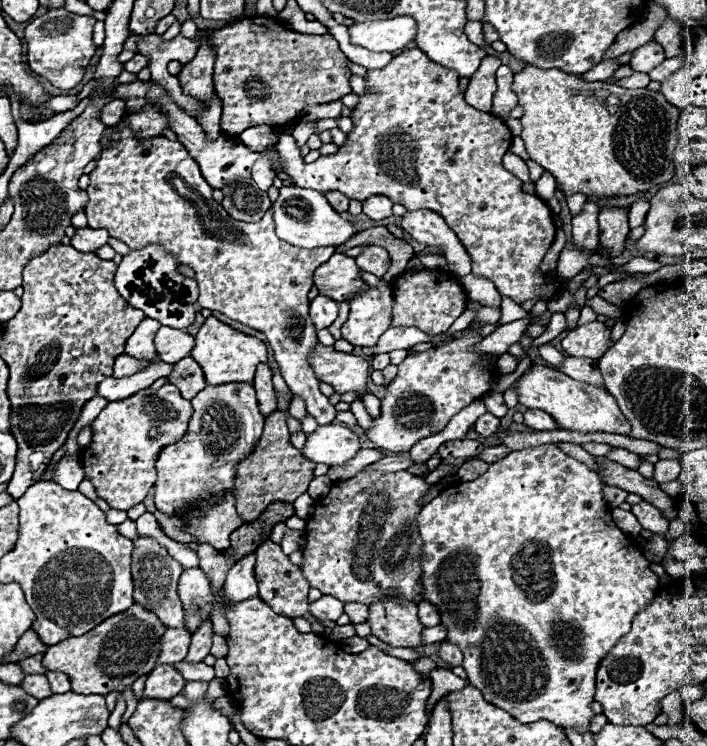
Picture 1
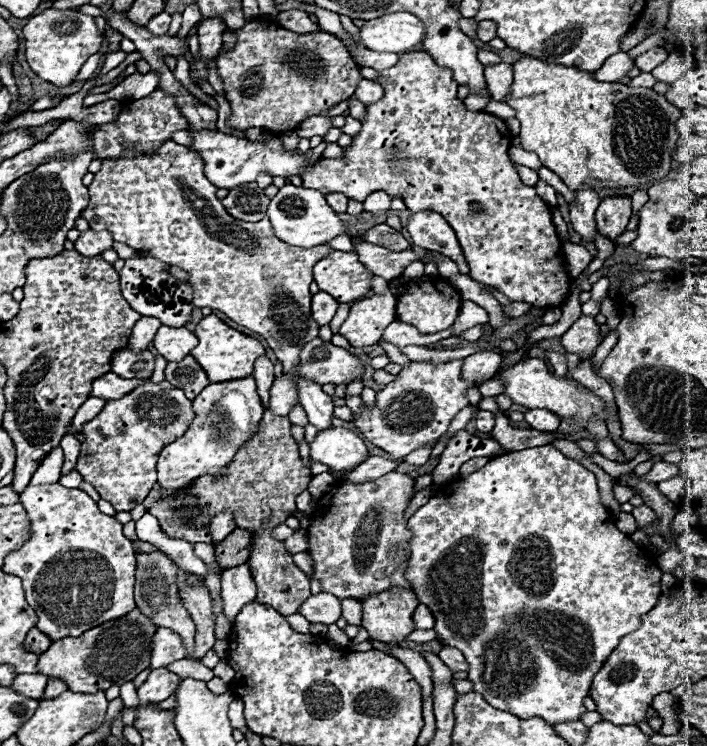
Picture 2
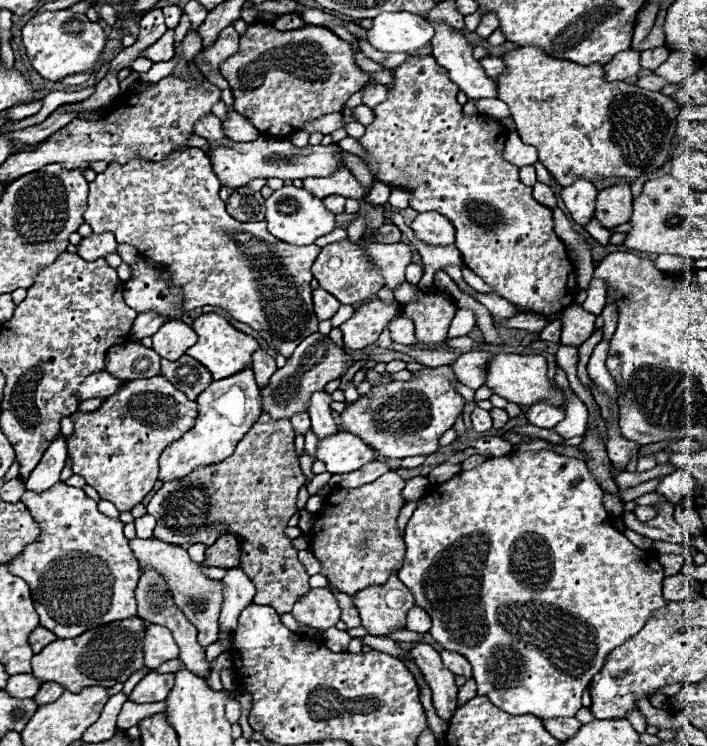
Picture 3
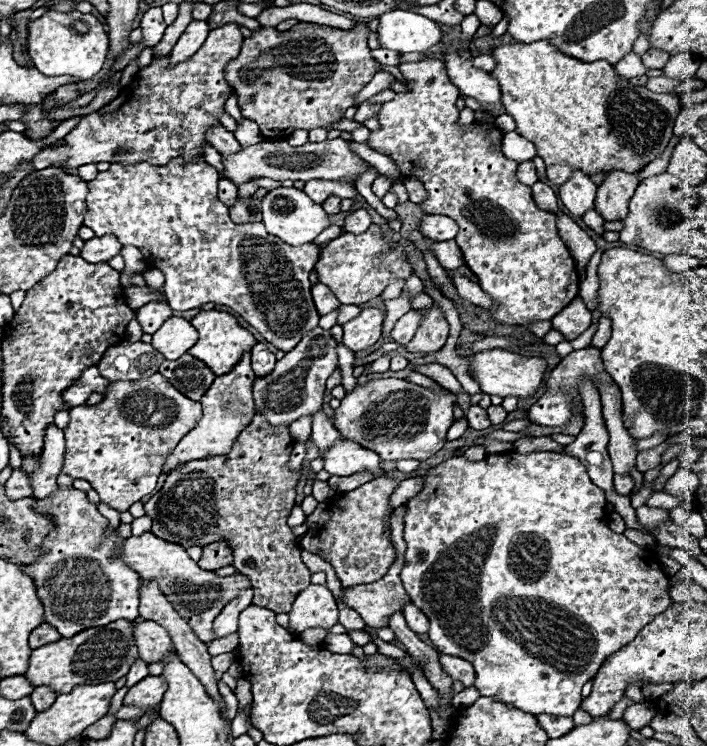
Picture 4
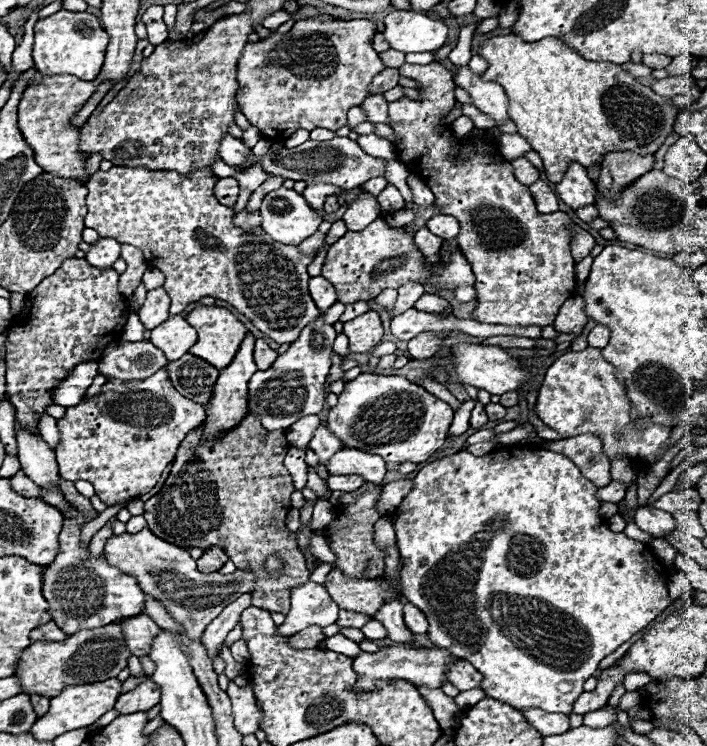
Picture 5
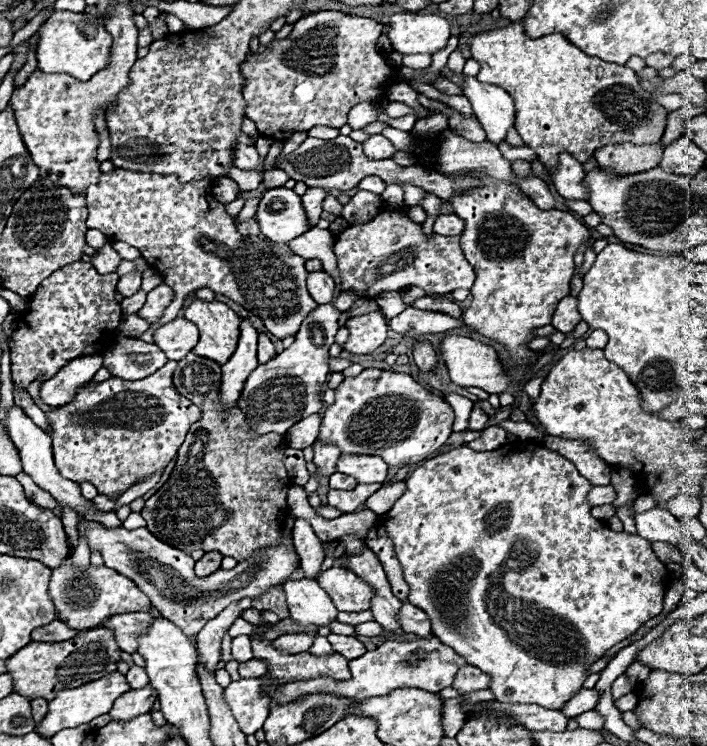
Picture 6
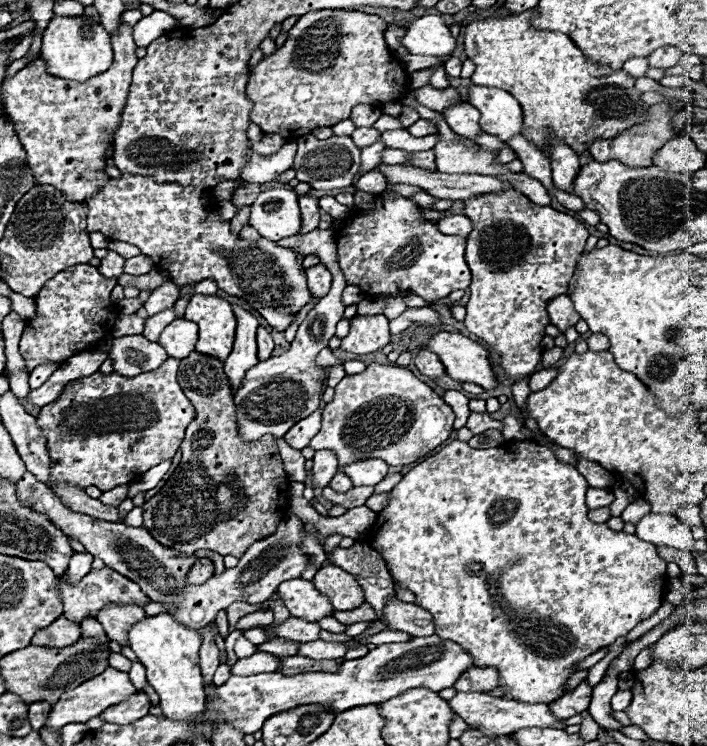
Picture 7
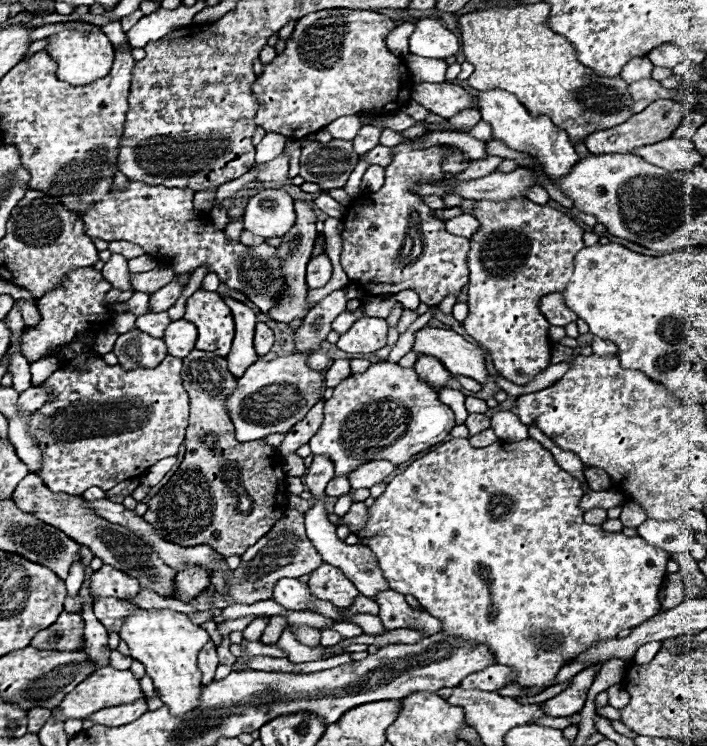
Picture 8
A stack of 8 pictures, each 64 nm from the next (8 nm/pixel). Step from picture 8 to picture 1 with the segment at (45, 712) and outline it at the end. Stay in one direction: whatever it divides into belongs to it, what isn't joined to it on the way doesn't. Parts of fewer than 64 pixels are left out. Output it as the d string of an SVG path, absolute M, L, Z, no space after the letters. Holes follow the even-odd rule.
M46 672L48 682L50 682L50 690L52 694L64 694L70 690L70 680L66 674L62 672Z

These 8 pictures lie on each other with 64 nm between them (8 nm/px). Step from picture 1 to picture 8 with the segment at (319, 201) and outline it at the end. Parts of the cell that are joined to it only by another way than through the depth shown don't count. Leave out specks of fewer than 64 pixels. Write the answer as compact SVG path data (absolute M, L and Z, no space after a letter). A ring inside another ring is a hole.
M262 190L244 208L244 230L262 238L280 238L294 226L294 198L284 190Z

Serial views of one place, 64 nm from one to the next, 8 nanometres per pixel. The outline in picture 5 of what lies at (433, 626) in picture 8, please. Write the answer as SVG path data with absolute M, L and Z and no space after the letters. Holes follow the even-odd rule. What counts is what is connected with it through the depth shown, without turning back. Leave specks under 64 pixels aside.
M404 604L404 624L412 634L426 634L428 632L428 620L422 614L422 610L416 610L412 604Z

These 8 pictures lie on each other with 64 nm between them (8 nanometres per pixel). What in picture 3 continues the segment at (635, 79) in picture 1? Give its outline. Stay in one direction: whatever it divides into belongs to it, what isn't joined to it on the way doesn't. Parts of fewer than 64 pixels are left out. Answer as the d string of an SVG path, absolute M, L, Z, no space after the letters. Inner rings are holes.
M642 76L642 78L636 82L636 86L646 88L646 90L652 90L652 92L660 92L666 84L668 84L668 82L666 82L664 78L660 78L660 76Z

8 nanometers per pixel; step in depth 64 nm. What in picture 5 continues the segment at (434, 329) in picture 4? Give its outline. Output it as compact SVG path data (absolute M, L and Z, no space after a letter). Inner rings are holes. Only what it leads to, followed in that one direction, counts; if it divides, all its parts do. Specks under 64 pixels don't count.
M424 332L418 338L412 338L408 342L408 352L412 354L414 360L424 362L424 360L432 358L438 352L438 346L442 344L444 336L446 336L446 332L440 332L440 334L436 334L436 332Z

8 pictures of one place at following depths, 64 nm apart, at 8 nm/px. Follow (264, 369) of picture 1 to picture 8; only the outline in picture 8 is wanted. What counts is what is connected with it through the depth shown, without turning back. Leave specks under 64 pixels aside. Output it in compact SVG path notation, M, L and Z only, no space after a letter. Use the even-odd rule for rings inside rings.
M258 322L256 324L256 332L254 332L254 350L258 356L264 356L274 344L274 334L272 330L264 324L264 322Z

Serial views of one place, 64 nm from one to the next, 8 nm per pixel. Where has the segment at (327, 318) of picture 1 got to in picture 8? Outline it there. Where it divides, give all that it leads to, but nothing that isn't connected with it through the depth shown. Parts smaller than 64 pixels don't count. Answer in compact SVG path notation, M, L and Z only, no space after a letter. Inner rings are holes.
M318 254L308 262L308 270L306 270L306 282L308 288L322 288L328 280L332 278L332 262L328 258L328 254Z

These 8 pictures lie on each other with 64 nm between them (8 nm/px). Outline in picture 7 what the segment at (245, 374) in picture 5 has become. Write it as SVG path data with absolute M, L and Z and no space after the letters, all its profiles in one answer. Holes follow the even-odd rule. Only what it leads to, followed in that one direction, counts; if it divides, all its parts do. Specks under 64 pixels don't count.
M232 306L234 314L236 314L236 338L234 338L234 346L232 346L232 354L224 360L224 370L228 374L228 380L232 384L232 390L236 390L246 374L246 370L250 366L254 366L258 362L256 356L256 328L258 328L258 320L246 312L240 306Z

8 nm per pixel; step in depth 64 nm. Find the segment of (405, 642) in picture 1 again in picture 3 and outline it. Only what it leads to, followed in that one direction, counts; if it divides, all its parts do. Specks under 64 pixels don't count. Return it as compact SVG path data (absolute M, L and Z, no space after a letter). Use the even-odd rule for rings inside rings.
M392 572L386 584L368 586L352 596L360 612L362 626L372 636L384 636L406 624L406 612L414 606L412 592Z

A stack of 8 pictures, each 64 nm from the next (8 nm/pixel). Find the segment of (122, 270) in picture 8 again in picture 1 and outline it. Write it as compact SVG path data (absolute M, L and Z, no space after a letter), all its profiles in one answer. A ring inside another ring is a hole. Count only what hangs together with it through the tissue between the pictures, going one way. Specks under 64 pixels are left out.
M78 228L76 236L72 238L72 246L84 254L94 254L98 248L108 244L106 230L92 230L92 228Z

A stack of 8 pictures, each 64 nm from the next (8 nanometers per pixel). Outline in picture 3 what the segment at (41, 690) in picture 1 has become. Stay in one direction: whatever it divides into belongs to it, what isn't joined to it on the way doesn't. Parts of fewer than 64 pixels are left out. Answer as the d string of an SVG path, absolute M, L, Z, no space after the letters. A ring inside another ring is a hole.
M16 674L10 676L6 682L6 692L12 694L14 698L34 698L34 694L38 692L38 688L42 686L42 682L38 682L34 676L30 674Z

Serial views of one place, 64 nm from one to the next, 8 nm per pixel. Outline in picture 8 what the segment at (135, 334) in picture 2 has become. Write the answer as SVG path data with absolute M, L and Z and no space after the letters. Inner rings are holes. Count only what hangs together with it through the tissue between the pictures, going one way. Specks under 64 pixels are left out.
M170 282L166 286L162 286L160 290L156 290L150 298L150 310L152 312L164 312L168 310L170 306L176 304L176 300L180 298L184 286L180 282Z

